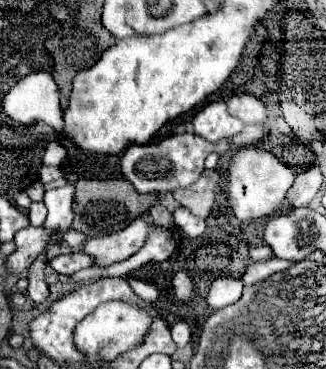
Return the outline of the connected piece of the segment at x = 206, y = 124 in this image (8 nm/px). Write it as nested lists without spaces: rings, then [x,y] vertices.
[[[211,102],[193,116],[193,130],[211,142],[217,142],[239,134],[243,122],[227,112],[225,102]]]

